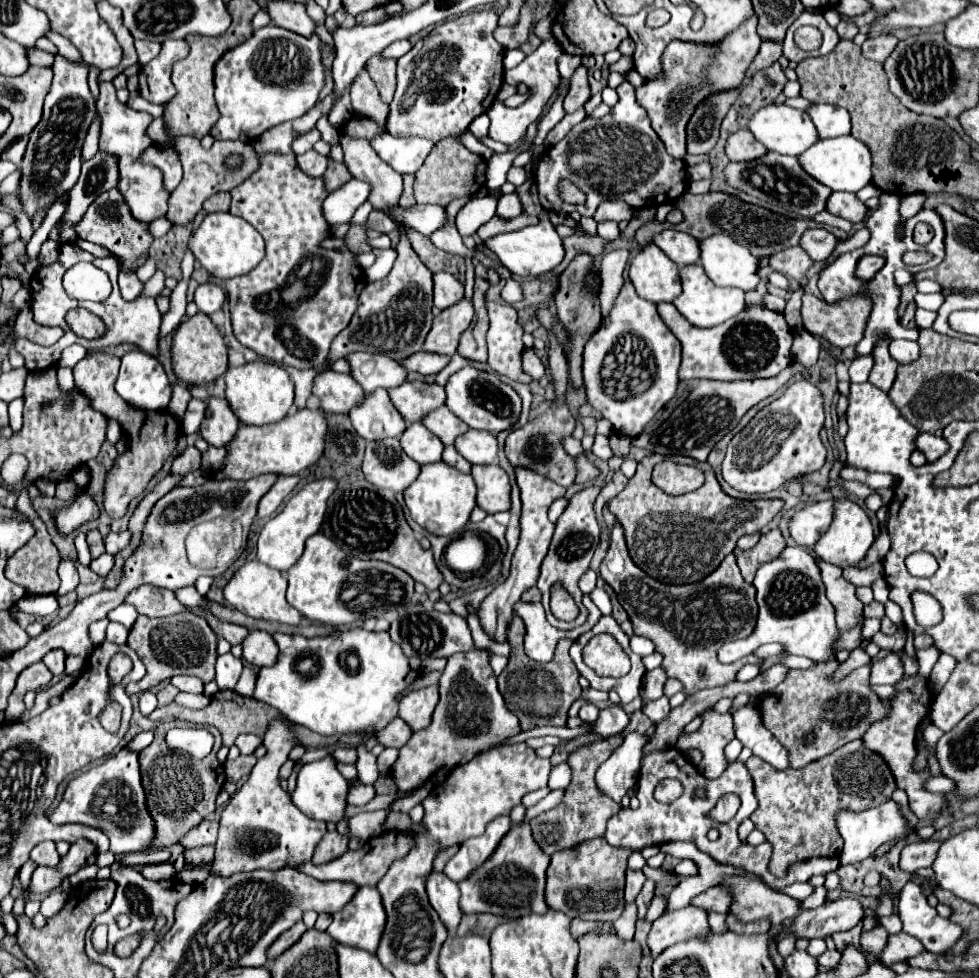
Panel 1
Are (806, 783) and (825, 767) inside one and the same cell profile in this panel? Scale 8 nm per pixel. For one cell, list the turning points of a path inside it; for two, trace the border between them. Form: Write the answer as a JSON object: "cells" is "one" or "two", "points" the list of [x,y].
{"cells":"one","points":[[818,776]]}

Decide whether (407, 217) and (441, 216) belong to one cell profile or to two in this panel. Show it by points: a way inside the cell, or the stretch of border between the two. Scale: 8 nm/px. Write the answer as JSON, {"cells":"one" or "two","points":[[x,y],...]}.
{"cells":"one","points":[[424,220]]}

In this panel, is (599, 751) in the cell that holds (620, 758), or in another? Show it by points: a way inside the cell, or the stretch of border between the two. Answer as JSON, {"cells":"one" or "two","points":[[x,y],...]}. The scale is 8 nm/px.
{"cells":"two","points":[[621,804],[617,804],[617,802],[604,796],[598,790],[595,773],[598,766],[604,760],[607,760],[610,754],[622,744],[623,738]]}

